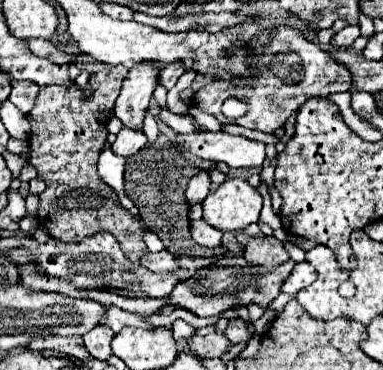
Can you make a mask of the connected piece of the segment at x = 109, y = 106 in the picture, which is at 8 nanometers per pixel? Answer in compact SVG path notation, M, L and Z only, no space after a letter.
M106 67L100 73L92 73L90 75L90 87L92 93L86 99L82 89L78 85L70 85L70 87L62 87L62 85L50 85L50 87L42 87L40 95L36 97L36 105L32 107L32 111L28 113L30 125L32 125L32 133L30 133L30 159L28 163L36 167L38 177L46 181L46 189L40 193L40 205L38 205L38 219L40 225L54 237L60 241L82 241L84 237L90 237L98 231L110 231L116 241L120 243L122 253L130 259L130 261L140 261L142 255L146 253L146 243L144 243L144 221L136 215L132 215L128 209L124 209L120 205L118 193L104 185L98 179L96 173L96 161L98 155L106 143L108 137L108 129L106 129L106 121L114 111L114 99L120 93L122 81L126 77L128 69L126 67Z

